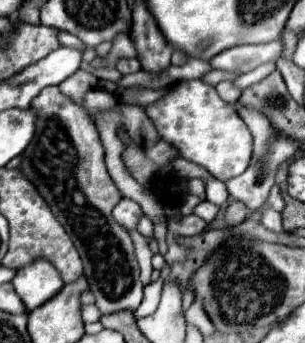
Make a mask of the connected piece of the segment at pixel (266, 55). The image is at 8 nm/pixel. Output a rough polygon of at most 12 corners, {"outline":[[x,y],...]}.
{"outline":[[284,42],[228,48],[210,60],[214,70],[246,74],[284,56]]}

